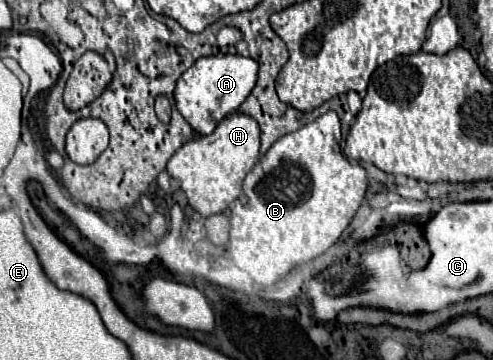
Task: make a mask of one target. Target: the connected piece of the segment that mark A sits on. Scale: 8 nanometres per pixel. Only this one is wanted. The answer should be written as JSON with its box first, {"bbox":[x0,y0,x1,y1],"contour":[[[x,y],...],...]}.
{"bbox":[175,54,257,134],"contour":[[[239,54],[225,56],[205,56],[195,60],[195,64],[181,74],[175,86],[175,106],[181,116],[199,134],[211,134],[217,124],[233,114],[241,102],[249,96],[257,82],[257,62]]]}

